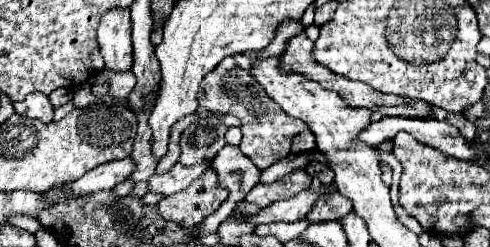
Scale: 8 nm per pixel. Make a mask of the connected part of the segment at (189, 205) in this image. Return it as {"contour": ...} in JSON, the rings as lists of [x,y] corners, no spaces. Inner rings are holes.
{"contour":[[[206,168],[202,178],[194,180],[186,190],[162,198],[158,202],[158,214],[164,220],[178,222],[182,228],[190,230],[198,226],[208,214],[216,212],[226,198],[228,190],[218,186],[216,172]]]}

